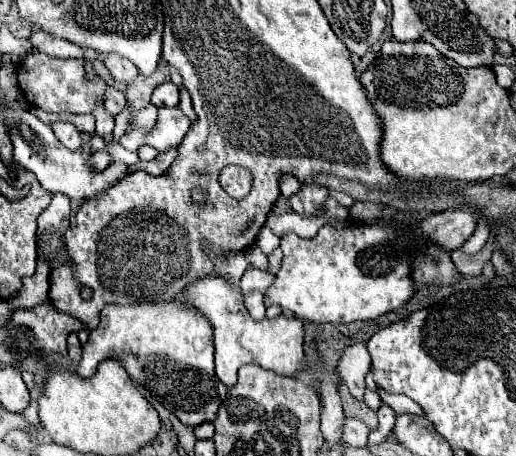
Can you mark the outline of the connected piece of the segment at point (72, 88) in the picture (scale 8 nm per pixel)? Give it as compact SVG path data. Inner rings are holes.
M31 50L19 64L19 88L29 104L45 112L73 112L87 114L95 104L95 94L91 92L91 82L85 80L83 58L53 58L45 52Z

